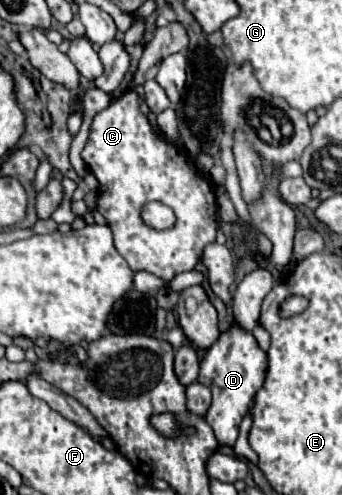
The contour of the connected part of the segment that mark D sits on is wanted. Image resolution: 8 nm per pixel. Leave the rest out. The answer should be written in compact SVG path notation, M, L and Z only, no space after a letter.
M232 324L228 330L224 330L220 338L206 350L206 356L200 362L198 382L210 386L212 390L212 406L206 414L206 422L212 426L220 444L234 446L240 422L246 416L254 394L262 388L266 366L266 352L258 346L252 332L246 332L238 324Z

